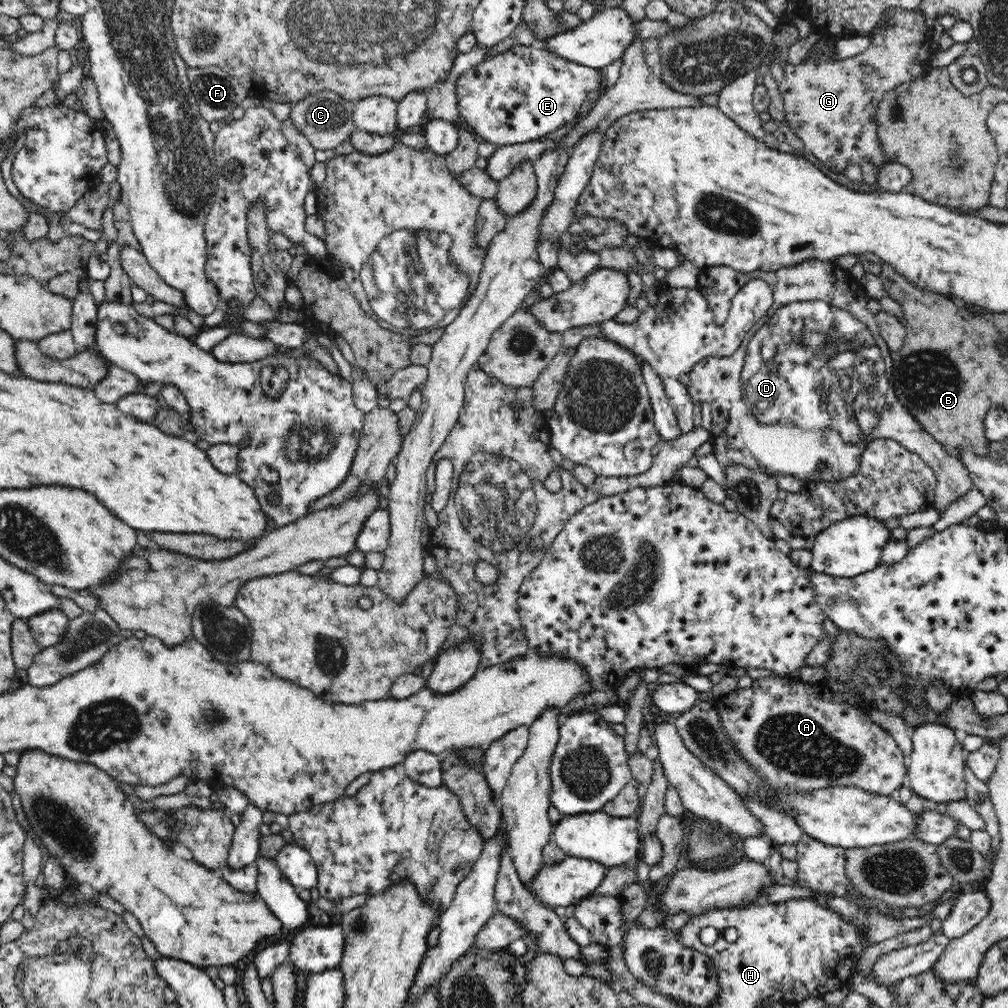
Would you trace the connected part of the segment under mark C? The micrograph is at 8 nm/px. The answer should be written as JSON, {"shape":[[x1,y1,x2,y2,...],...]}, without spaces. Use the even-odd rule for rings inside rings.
{"shape":[[332,91,310,93,303,101,292,104,290,120,294,126,311,142,315,150,325,151,335,149,355,130,353,109,355,102,346,100]]}

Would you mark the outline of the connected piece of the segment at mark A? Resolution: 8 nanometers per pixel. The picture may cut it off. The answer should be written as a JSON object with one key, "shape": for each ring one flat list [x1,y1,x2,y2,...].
{"shape":[[771,674,754,679,750,686,738,688,714,700,714,705,732,743,770,786,798,792,832,785,854,785,870,793,894,797,903,786,907,768,902,750,894,738,872,721,866,709,838,701,831,689,823,690,817,684,803,683,799,678]]}

